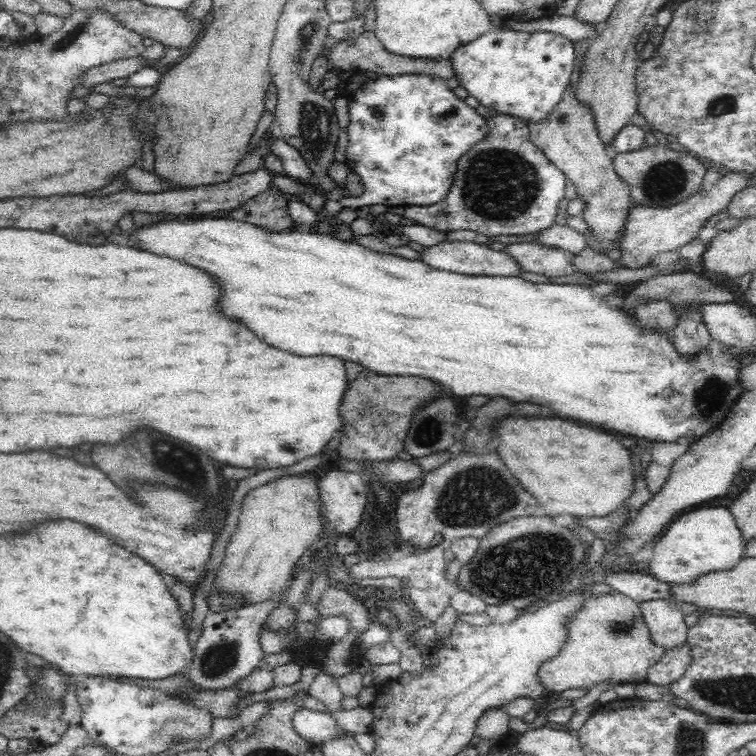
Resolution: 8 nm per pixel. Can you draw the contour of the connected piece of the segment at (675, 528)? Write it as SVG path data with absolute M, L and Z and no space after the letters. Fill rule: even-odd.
M700 508L688 510L680 515L664 531L659 542L653 550L654 557L648 562L650 576L660 582L676 583L679 585L692 584L698 577L705 574L717 573L720 570L731 570L743 559L742 529L736 523L732 511L726 508Z

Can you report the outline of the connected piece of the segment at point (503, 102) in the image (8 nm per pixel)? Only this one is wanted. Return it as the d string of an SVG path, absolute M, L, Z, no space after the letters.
M491 26L488 32L481 34L477 39L456 48L447 59L452 62L458 85L466 90L467 96L474 96L479 104L493 108L498 115L509 115L525 124L528 121L538 123L558 106L570 85L575 60L574 44L575 42L565 36L553 32L522 32Z

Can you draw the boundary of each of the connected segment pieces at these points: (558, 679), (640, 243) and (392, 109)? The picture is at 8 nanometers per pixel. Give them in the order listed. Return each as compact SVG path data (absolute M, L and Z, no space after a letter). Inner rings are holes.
M613 591L588 598L581 606L580 612L574 613L569 618L569 622L566 622L565 633L566 640L558 649L556 656L541 662L537 668L540 683L544 683L546 690L555 693L564 692L570 688L590 690L600 682L608 682L608 684L642 682L645 680L647 670L664 654L664 647L658 646L650 638L649 627L643 621L640 603L625 594Z
M730 171L726 172L718 180L711 191L707 193L696 191L690 198L675 203L674 206L650 207L632 205L628 216L625 218L625 230L622 231L620 238L618 238L618 244L616 244L620 258L613 260L615 264L614 269L640 270L640 268L652 265L654 258L658 254L682 248L682 246L694 240L695 237L698 237L699 230L705 226L708 217L712 217L713 214L725 209L733 194L736 194L736 192L746 186L750 186L752 178L752 173Z
M427 74L380 75L374 82L349 93L347 99L350 124L345 155L350 168L360 176L363 191L358 196L343 196L339 201L326 200L315 212L320 219L336 217L343 208L357 209L371 204L384 204L387 207L438 204L446 198L450 185L453 184L458 158L488 134L488 123L474 108L468 107L464 100L456 97L441 78ZM436 102L440 102L440 106L450 104L448 112L442 118L432 115L432 104ZM374 106L382 112L378 118L372 115Z

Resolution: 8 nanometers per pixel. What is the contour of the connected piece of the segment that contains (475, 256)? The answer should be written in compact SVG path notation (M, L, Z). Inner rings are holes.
M445 241L431 247L424 246L419 253L419 260L436 270L446 270L456 274L486 275L495 277L514 277L521 270L521 265L510 254L504 251L494 251L484 244L471 241Z

